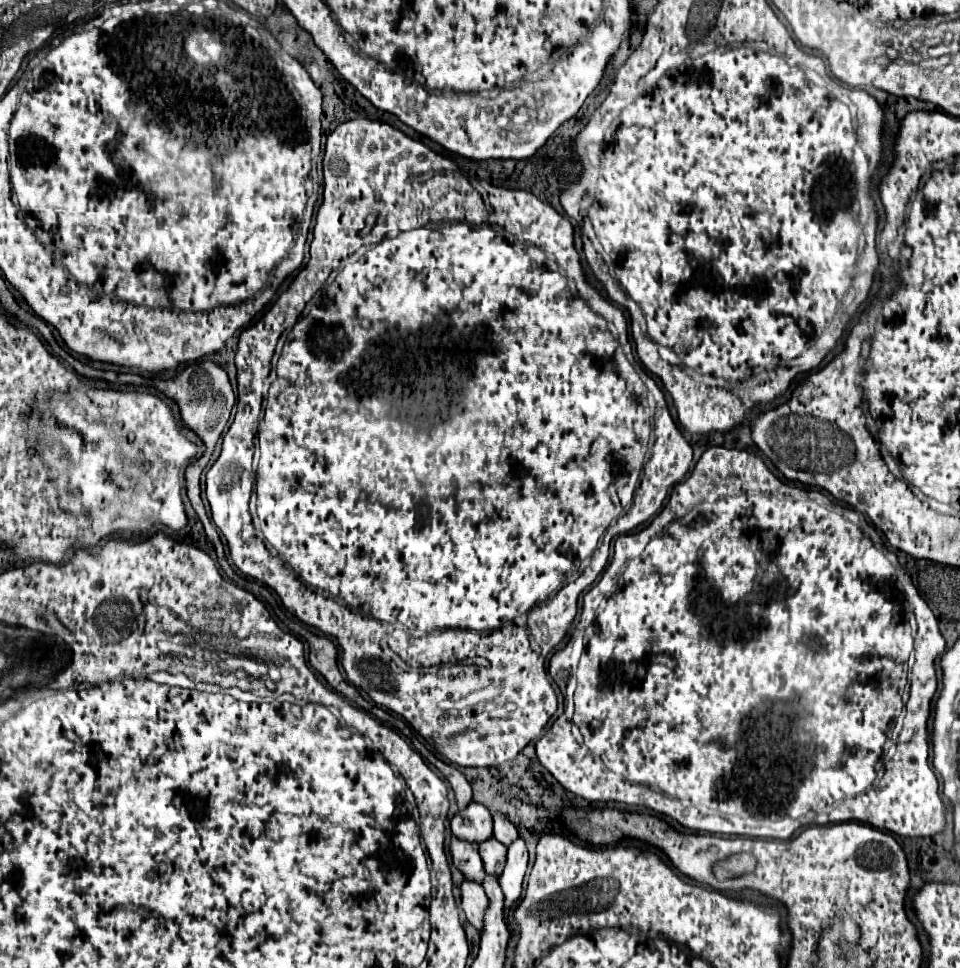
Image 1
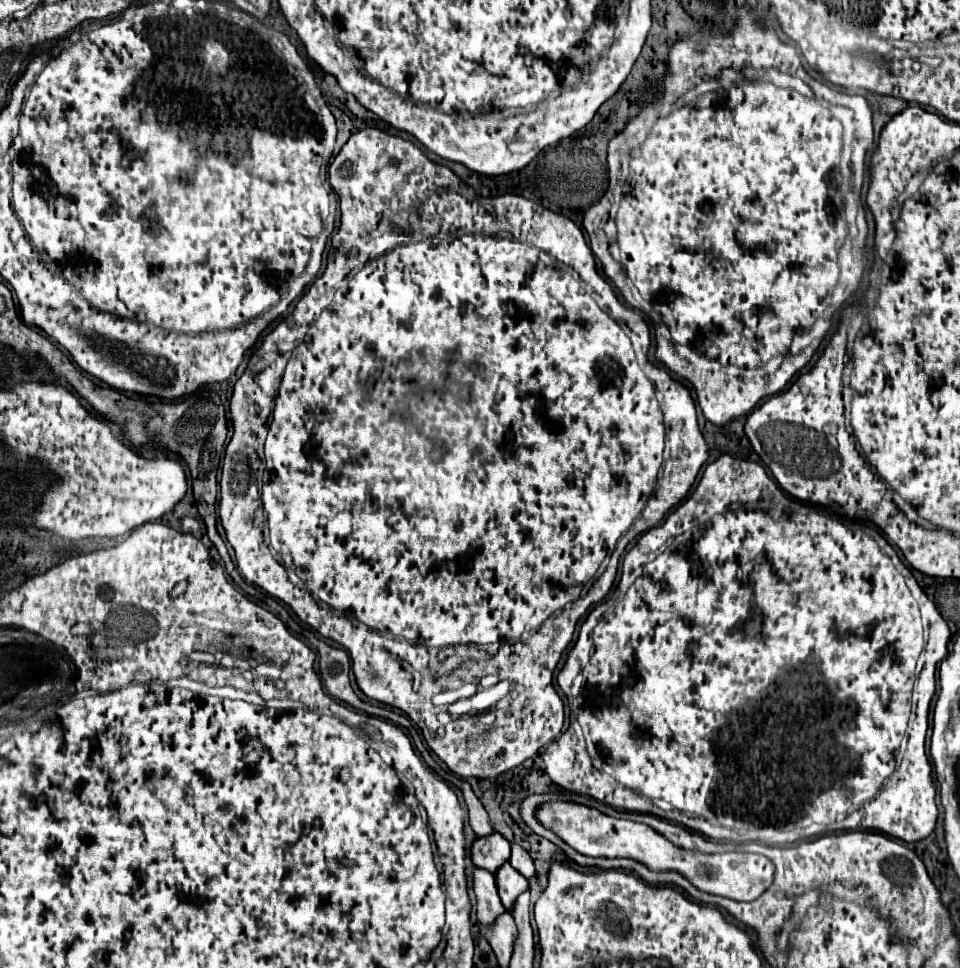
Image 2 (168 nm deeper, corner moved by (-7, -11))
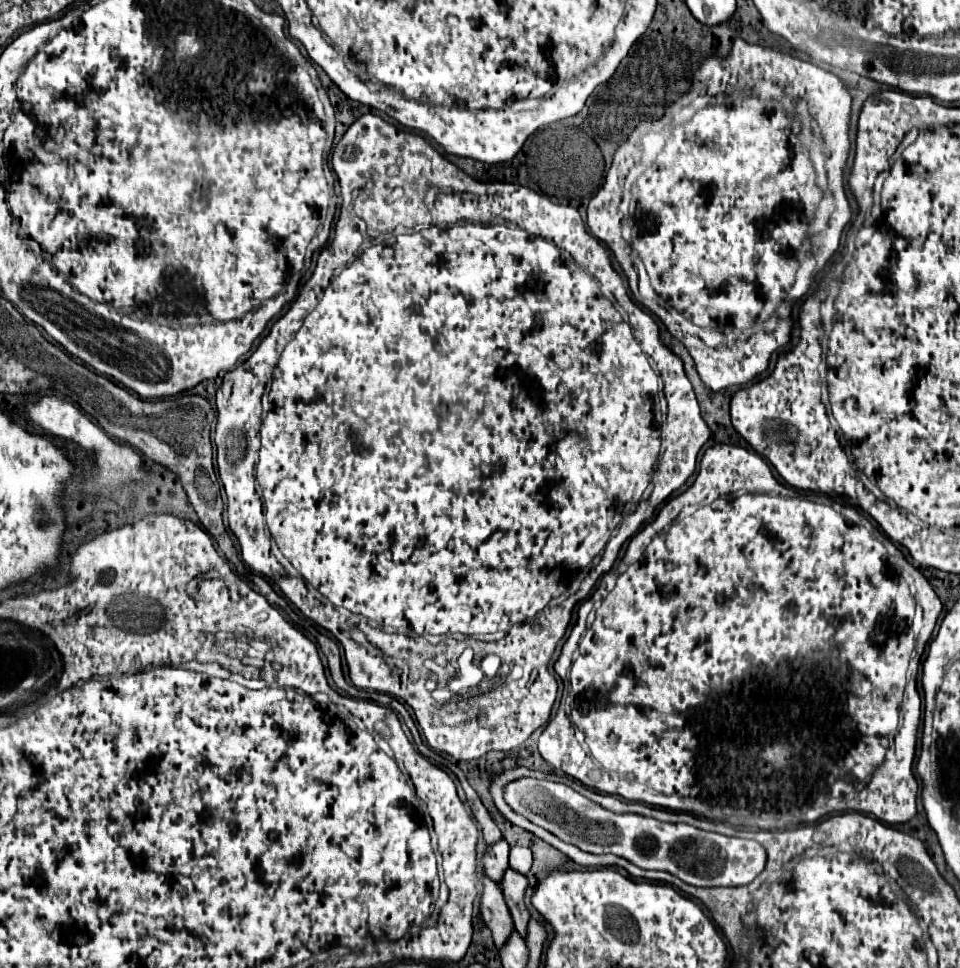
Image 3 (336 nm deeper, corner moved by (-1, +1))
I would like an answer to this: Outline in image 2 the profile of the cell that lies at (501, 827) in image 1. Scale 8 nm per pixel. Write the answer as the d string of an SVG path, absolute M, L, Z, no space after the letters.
M511 845L511 861L509 863L527 879L531 879L535 875L535 865L533 865L531 855L519 845Z

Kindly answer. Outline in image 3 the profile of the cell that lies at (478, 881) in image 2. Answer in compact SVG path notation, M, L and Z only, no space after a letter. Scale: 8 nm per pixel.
M483 877L483 893L481 893L479 911L481 911L485 925L493 933L495 945L501 945L501 941L505 941L505 937L509 935L513 921L509 917L509 909L505 905L501 887L497 883L493 883L489 877Z

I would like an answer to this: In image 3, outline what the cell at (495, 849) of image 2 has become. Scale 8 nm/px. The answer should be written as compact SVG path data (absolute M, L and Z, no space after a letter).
M505 839L493 843L493 845L487 845L483 857L481 857L481 865L485 869L485 875L491 877L493 881L501 881L505 869L509 867L509 843Z

